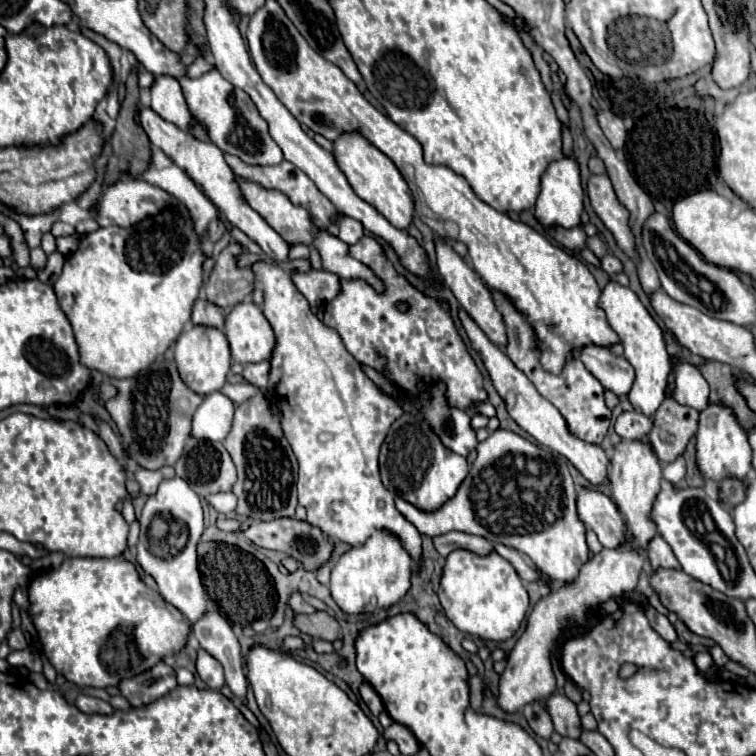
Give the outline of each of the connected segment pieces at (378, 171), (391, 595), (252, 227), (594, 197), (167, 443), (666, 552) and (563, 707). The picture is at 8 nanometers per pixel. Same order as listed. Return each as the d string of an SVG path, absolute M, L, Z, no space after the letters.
M343 134L335 142L335 158L339 162L339 168L347 176L351 188L361 200L377 208L379 214L385 216L399 230L409 230L415 216L413 194L409 186L405 186L405 180L401 178L399 170L393 166L389 158L385 158L385 154L381 154L375 146L369 146L369 142L361 138L361 134Z
M379 528L365 544L353 546L345 554L341 554L331 570L331 596L341 610L351 614L389 608L409 590L411 568L413 558L405 550L401 540L393 532Z
M145 108L141 110L141 126L145 128L149 140L153 146L161 148L171 160L175 166L179 166L187 176L189 180L201 190L201 194L205 198L209 198L209 202L233 224L237 226L241 232L245 232L255 244L261 246L261 250L271 258L271 260L287 260L287 252L289 252L289 246L287 242L249 206L249 202L245 202L245 196L241 194L241 186L233 174L233 170L229 168L229 164L225 162L223 158L223 152L213 146L211 142L203 142L203 140L197 140L193 134L189 132L183 132L179 130L177 126L173 126L171 122L165 122L161 116L157 116L151 108Z
M591 174L587 180L587 194L589 194L593 210L603 220L603 224L611 230L619 248L635 260L637 252L633 246L633 234L627 226L629 212L617 202L611 180L605 174Z
M159 356L145 372L139 372L131 378L109 378L117 388L117 396L105 402L107 412L111 414L121 446L137 466L145 470L159 470L163 466L175 466L181 458L183 444L189 438L189 418L193 410L203 402L203 396L185 386L179 378L173 362Z
M653 536L651 542L647 544L647 554L651 560L651 566L657 568L679 568L677 566L677 558L673 558L673 552L669 548L669 544L661 538L661 536Z
M551 694L547 698L547 710L553 718L555 732L567 738L581 738L581 718L577 712L577 706L563 694Z

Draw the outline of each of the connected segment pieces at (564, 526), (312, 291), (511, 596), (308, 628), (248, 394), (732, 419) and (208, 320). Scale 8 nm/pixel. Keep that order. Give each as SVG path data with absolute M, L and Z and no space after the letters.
M495 430L489 434L487 440L479 442L477 458L471 466L471 472L459 486L457 494L447 500L441 508L425 512L415 508L413 504L405 502L403 498L395 498L397 510L425 536L441 536L451 530L483 536L493 544L505 544L527 554L533 564L547 574L551 580L569 582L577 576L579 568L589 560L589 548L585 544L585 524L577 514L577 492L571 480L567 462L555 456L549 450L535 446L533 442L525 440L523 436L509 432L509 430Z
M309 270L305 274L291 272L291 280L311 306L323 306L339 294L339 276L325 270Z
M455 550L447 556L439 586L439 598L447 618L461 632L495 642L511 638L519 630L529 608L527 590L523 588L515 568L505 558L499 554L481 558L467 550Z
M315 612L311 616L307 616L307 614L295 614L293 626L299 632L303 632L303 634L307 634L311 638L319 638L319 640L335 642L335 640L341 640L343 638L341 626L327 612Z
M227 384L223 388L223 394L227 394L235 404L241 404L241 402L253 398L257 394L257 388L253 384L233 384L233 388L231 388L231 384Z
M713 402L707 404L699 414L699 430L697 430L697 464L705 480L721 482L727 476L747 478L751 470L751 444L745 428L739 424L733 408L717 406Z
M199 298L193 306L191 320L193 320L193 324L203 324L203 326L213 326L213 328L223 330L225 316L223 316L219 306L215 306L213 302L209 302L205 298Z

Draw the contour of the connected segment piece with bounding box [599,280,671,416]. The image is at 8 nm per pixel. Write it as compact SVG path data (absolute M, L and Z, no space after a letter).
M609 280L607 286L601 290L599 308L605 312L609 326L619 334L621 344L625 348L623 356L635 368L635 374L637 374L637 380L629 392L629 402L633 404L635 410L647 416L653 416L665 398L663 392L667 384L667 374L671 370L661 328L653 320L653 316L647 312L647 308L641 304L637 294L631 288L617 284L615 280Z

